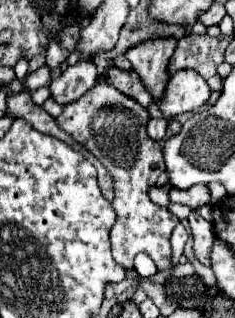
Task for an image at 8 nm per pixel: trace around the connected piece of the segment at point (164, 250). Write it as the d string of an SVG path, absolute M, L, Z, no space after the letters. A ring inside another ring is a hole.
M107 80L97 82L79 100L63 106L61 116L55 118L57 126L71 134L81 146L85 146L113 176L113 210L117 212L115 226L111 230L113 258L125 270L133 270L133 260L139 252L145 252L155 262L157 270L171 268L171 244L169 236L179 224L179 218L149 198L149 188L157 184L159 174L165 170L163 148L159 142L147 136L149 112L133 98L119 92ZM105 104L127 104L123 108Z

